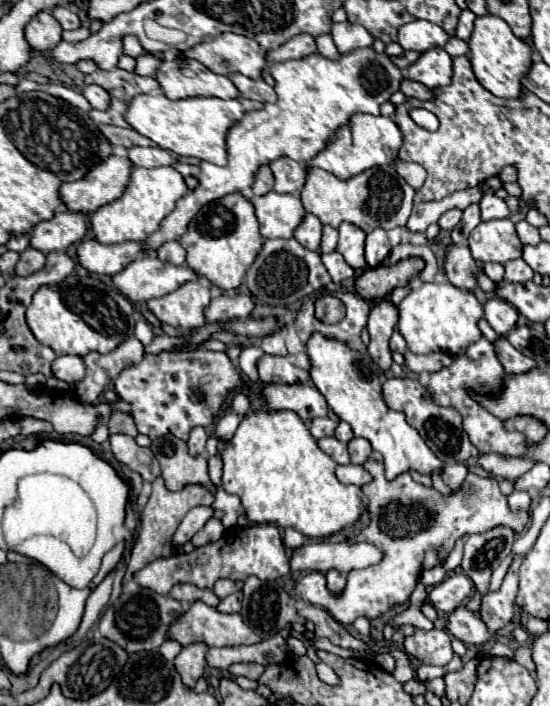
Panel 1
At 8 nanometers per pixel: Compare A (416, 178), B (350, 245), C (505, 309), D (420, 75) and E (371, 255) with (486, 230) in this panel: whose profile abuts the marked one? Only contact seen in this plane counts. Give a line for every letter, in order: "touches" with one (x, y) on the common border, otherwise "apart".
A: apart
B: apart
C: apart
D: apart
E: apart

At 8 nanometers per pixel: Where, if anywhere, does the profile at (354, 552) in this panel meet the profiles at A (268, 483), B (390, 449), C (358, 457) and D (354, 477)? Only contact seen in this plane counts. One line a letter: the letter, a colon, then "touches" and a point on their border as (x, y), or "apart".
A: touches (315, 540)
B: apart
C: apart
D: apart

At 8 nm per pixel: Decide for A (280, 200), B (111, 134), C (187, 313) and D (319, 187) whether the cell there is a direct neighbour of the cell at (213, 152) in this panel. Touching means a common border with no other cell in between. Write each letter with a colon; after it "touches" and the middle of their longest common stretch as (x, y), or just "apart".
A: apart
B: touches (143, 135)
C: apart
D: apart

